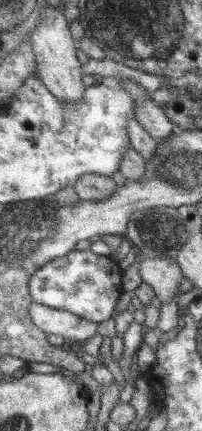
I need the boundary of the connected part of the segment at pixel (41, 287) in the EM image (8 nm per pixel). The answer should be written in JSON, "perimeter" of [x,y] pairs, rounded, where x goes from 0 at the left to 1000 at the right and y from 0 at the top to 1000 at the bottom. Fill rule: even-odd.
{"perimeter":[[[361,578],[361,585],[342,585],[332,594],[282,596],[223,610],[183,631],[144,640],[139,668],[153,677],[158,701],[218,705],[243,715],[356,724],[411,742],[480,752],[545,738],[579,694],[619,675],[604,668],[599,624],[584,608],[545,601],[530,592],[470,592],[436,578]]]}

